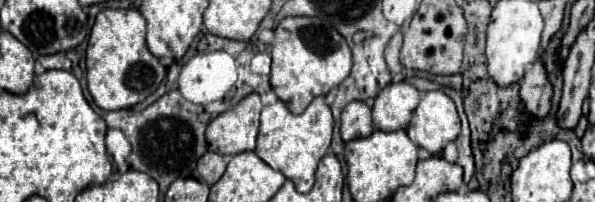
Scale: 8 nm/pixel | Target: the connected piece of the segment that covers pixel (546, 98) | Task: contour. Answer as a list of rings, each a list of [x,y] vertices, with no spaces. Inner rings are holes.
[[[541,60],[531,64],[531,70],[527,70],[525,78],[521,80],[521,100],[525,102],[527,112],[535,116],[545,116],[549,112],[551,104],[551,84],[547,82],[547,72],[541,64]]]

